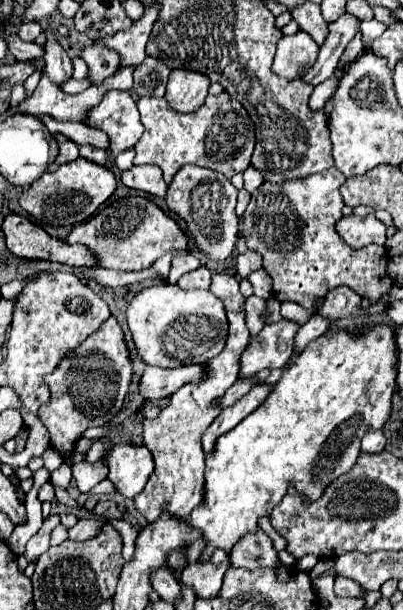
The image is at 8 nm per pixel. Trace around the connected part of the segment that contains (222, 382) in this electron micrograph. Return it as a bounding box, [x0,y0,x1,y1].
[133,273,249,521]

